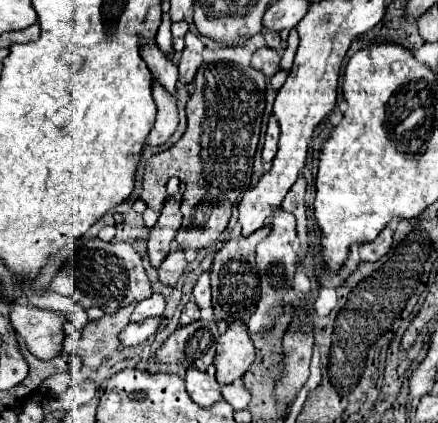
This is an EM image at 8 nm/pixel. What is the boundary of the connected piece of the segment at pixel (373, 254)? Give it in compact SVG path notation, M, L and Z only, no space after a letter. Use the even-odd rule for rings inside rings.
M384 227L374 241L362 243L360 245L360 259L362 261L378 261L382 255L388 253L388 249L392 245L392 235L394 235L392 227Z

